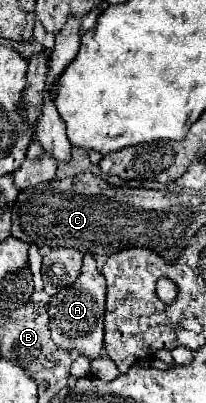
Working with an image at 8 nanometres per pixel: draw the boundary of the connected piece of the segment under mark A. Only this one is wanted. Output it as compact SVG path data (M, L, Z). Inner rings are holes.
M86 254L78 282L74 282L74 286L68 286L66 290L60 290L58 294L52 296L50 332L52 332L54 344L68 352L76 350L78 354L84 354L90 360L98 358L104 348L104 300L106 300L104 278L96 268L96 260L90 254Z

